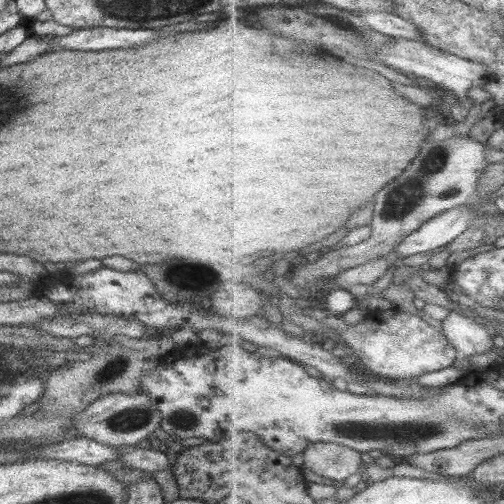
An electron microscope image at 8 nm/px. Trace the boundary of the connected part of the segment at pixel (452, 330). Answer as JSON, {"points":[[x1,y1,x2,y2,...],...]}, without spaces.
{"points":[[454,311,442,322,444,334,457,350,468,356,496,350,494,335,472,316]]}

